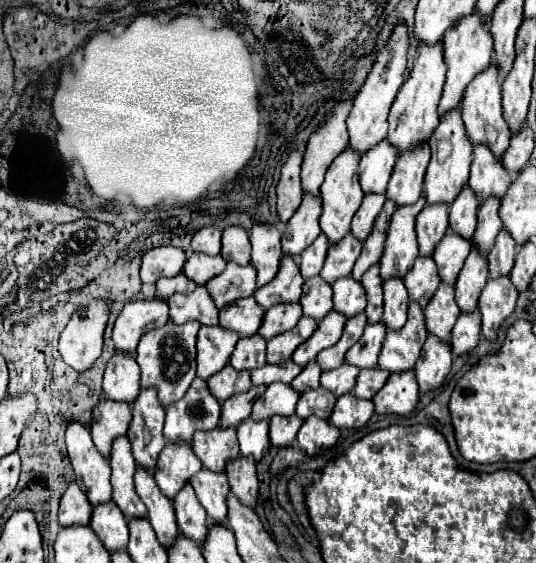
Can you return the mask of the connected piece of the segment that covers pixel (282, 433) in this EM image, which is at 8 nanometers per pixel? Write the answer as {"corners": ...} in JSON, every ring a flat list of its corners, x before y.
{"corners":[[275,415,269,421,269,439,271,439,271,445,275,445,275,447,289,447,289,445,293,445,301,425,303,425,303,419,299,419,297,415,293,415,293,417]]}

